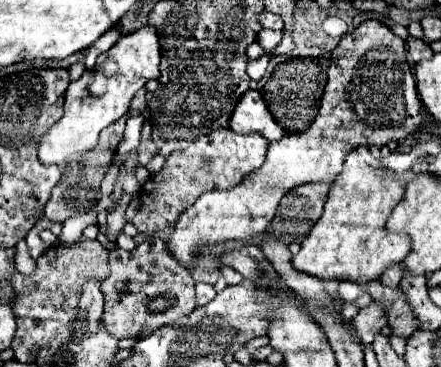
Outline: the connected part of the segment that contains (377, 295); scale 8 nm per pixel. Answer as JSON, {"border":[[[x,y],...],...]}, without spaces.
{"border":[[[369,281],[367,291],[371,293],[373,301],[381,301],[385,305],[393,333],[401,337],[409,337],[419,329],[419,321],[411,311],[411,305],[405,299],[401,287],[389,287],[389,285],[383,285],[381,281]]]}

